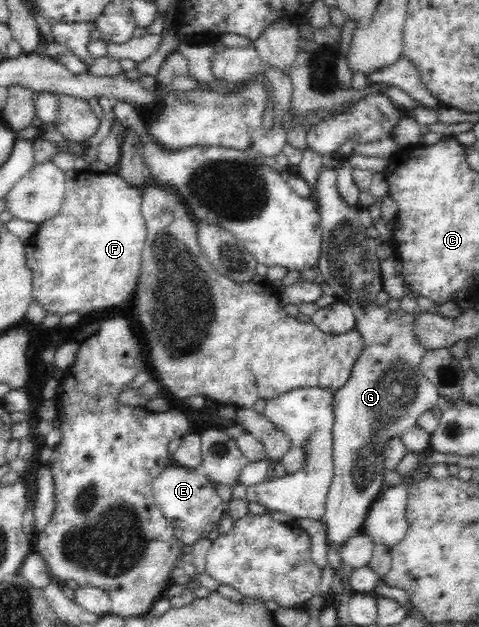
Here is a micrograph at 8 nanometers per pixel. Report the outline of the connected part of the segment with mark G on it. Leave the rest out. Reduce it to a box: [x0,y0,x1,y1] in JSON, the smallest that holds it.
[316,168,439,549]

